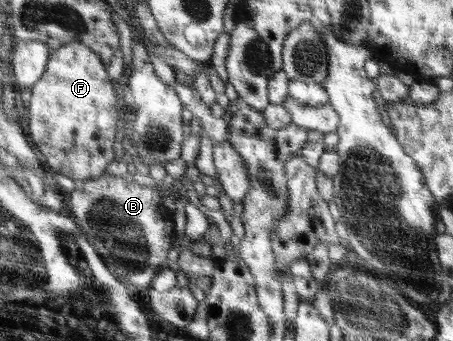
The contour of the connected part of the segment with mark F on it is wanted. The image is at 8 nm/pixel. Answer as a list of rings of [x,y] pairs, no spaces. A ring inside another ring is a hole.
[[[66,43],[58,47],[50,55],[51,67],[38,83],[32,86],[32,96],[29,105],[29,119],[27,129],[29,137],[36,147],[36,152],[42,153],[47,159],[47,165],[71,179],[87,181],[95,179],[104,173],[103,169],[113,161],[113,141],[117,135],[117,117],[119,117],[119,103],[115,97],[115,89],[107,77],[106,65],[98,52],[82,43]]]

